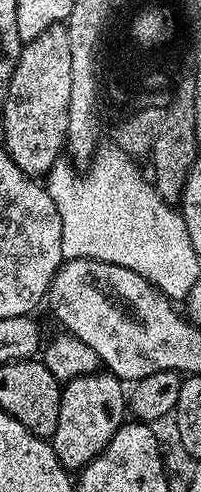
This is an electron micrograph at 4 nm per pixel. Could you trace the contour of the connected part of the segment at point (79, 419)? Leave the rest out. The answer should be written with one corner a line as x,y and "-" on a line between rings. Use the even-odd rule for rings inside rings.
100,371
66,382
62,390
57,431
49,438
49,444
64,469
82,471
113,439
120,425
124,424
125,385
112,373

